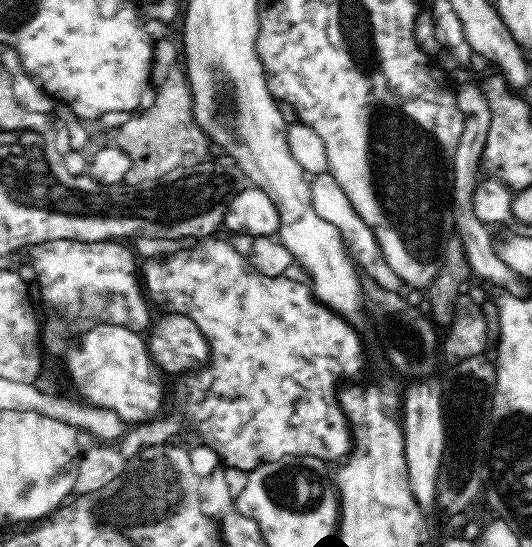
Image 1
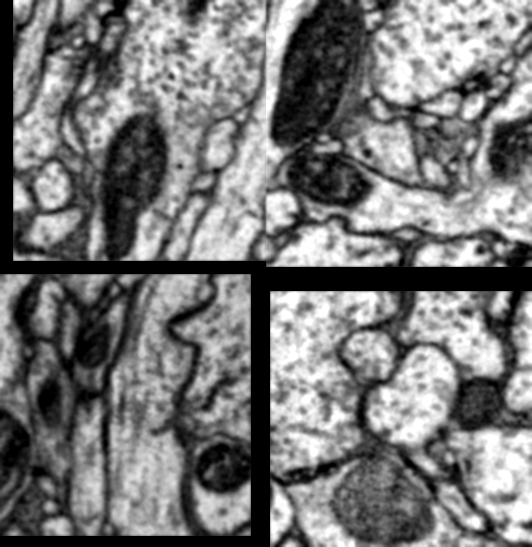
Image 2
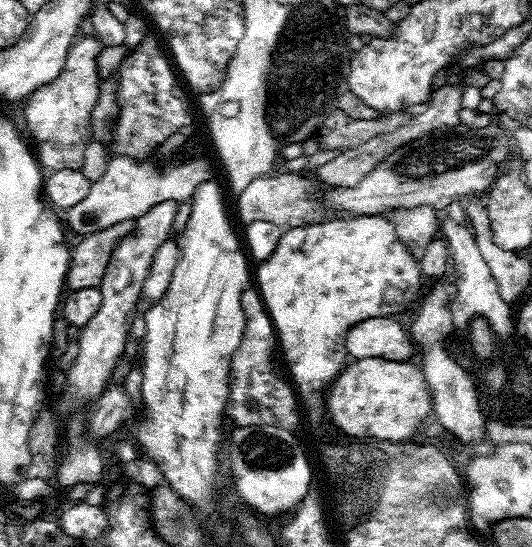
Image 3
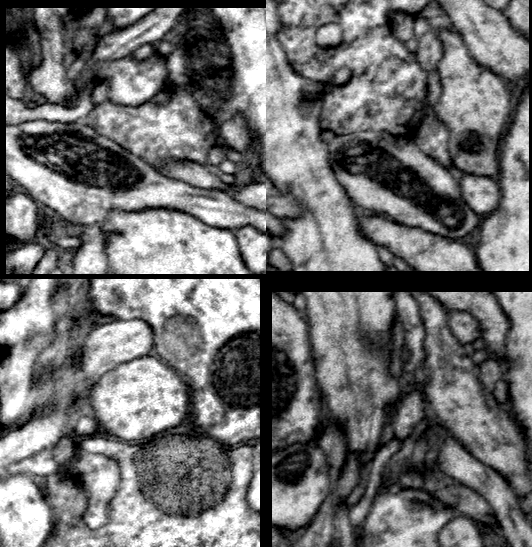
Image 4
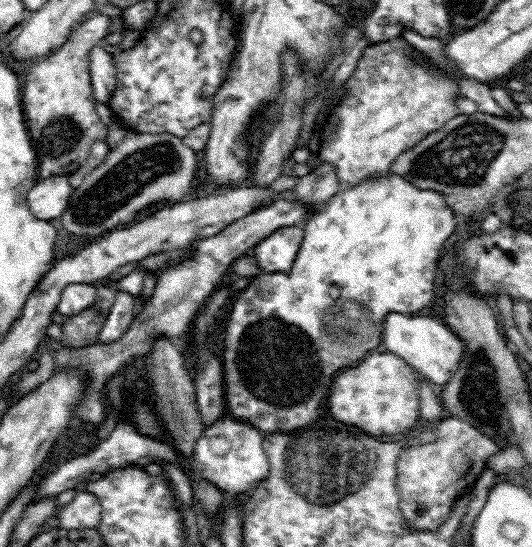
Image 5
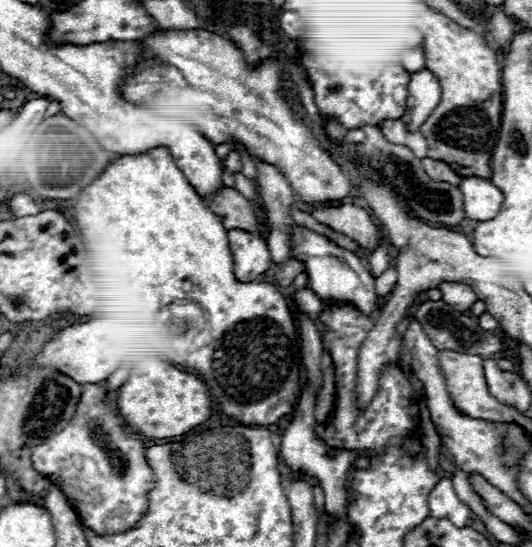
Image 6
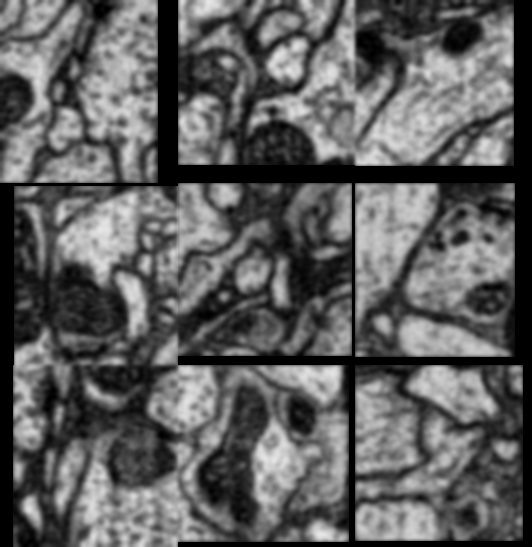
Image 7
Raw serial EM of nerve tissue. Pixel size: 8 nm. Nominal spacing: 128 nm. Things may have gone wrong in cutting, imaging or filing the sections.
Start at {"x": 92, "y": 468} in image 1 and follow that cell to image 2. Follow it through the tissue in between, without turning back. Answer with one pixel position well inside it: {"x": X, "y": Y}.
{"x": 451, "y": 495}

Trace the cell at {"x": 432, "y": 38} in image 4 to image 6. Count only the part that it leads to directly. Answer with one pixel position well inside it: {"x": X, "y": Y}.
{"x": 423, "y": 93}

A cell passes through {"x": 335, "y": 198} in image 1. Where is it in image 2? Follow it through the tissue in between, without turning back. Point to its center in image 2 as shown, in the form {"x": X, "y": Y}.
{"x": 177, "y": 246}

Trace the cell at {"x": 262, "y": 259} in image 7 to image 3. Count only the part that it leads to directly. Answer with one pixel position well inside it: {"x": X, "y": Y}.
{"x": 81, "y": 307}

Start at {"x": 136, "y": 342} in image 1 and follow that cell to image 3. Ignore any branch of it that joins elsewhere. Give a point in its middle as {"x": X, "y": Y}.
{"x": 374, "y": 398}

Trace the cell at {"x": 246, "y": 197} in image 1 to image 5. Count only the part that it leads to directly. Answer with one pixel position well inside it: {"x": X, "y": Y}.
{"x": 277, "y": 252}

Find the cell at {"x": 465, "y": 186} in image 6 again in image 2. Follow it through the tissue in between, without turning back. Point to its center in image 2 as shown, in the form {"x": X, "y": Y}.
{"x": 53, "y": 189}

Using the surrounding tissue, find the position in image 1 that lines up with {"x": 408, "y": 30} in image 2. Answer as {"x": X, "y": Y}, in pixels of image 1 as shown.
{"x": 123, "y": 37}

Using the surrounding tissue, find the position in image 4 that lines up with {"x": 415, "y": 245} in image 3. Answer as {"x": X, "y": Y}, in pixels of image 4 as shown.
{"x": 109, "y": 248}

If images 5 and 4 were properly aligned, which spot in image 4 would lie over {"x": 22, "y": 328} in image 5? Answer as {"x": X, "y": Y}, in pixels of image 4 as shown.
{"x": 515, "y": 346}

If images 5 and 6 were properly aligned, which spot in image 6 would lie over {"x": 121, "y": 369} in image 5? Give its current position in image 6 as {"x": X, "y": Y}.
{"x": 410, "y": 369}

